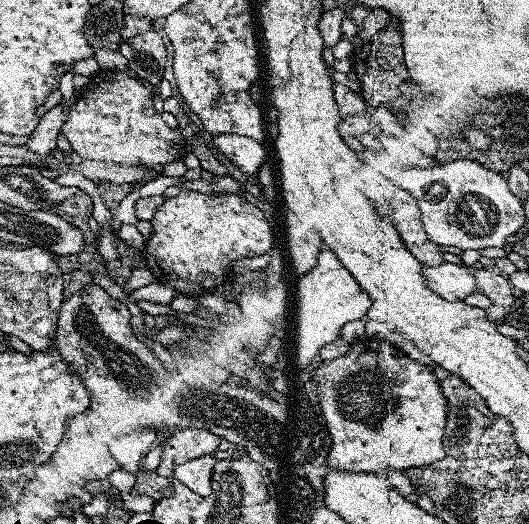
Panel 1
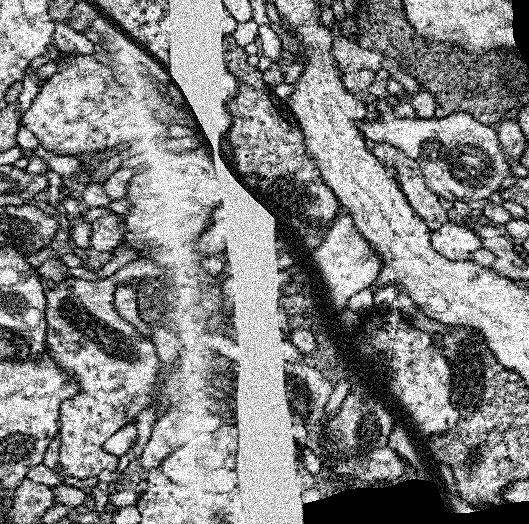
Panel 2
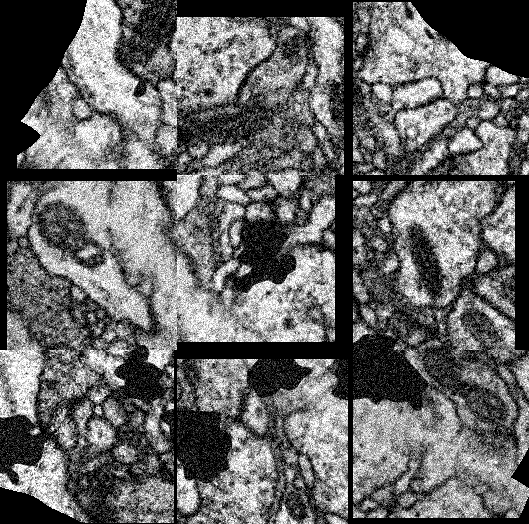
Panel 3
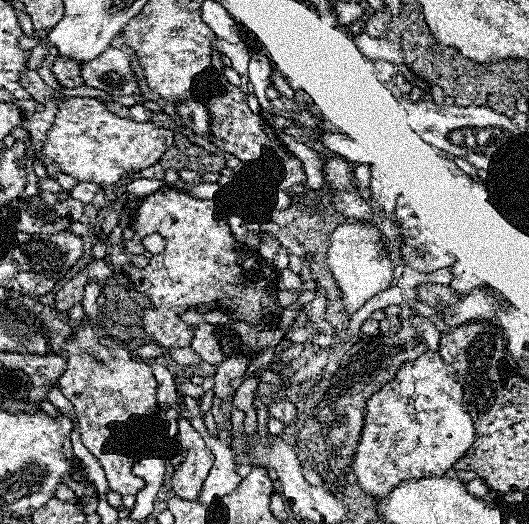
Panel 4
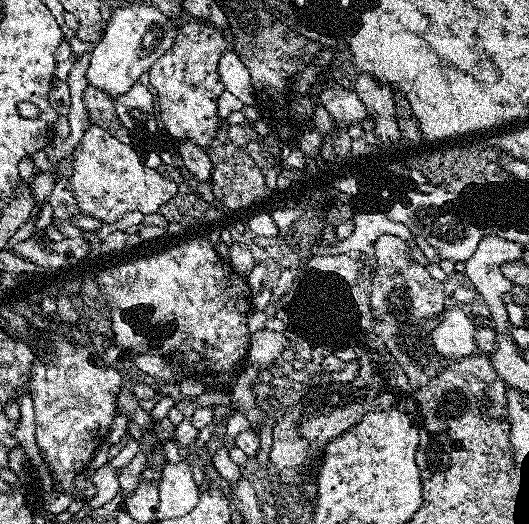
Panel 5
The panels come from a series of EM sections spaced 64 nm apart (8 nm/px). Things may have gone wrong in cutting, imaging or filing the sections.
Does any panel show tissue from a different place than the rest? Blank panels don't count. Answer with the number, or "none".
none

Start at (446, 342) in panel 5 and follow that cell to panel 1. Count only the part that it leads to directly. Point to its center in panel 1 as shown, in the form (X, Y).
(450, 282)

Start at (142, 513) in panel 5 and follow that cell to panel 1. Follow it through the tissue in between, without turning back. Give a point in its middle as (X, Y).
(187, 443)

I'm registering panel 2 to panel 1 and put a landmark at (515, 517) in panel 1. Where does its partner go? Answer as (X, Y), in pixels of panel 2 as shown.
(528, 468)

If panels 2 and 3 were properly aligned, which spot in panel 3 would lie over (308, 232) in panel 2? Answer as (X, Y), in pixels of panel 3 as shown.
(192, 227)

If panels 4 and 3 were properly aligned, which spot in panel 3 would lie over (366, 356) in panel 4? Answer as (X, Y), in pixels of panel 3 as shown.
(214, 129)

